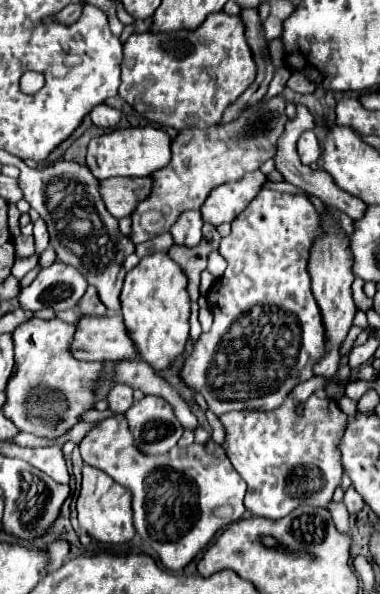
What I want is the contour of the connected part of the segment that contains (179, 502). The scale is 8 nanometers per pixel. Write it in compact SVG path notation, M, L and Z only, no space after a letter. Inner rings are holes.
M123 415L103 419L79 443L81 457L87 465L103 469L121 485L133 491L135 529L141 539L159 553L161 563L171 569L183 569L213 535L243 517L245 481L233 469L221 445L213 439L207 443L191 443L189 447L173 447L163 455L147 455L135 447L133 435Z

